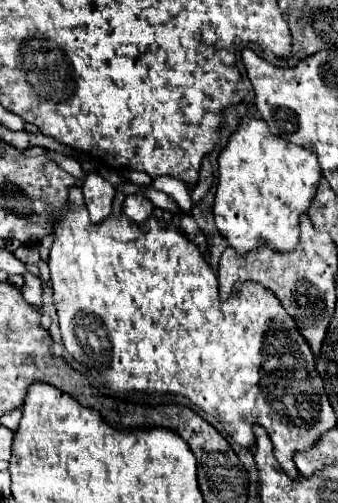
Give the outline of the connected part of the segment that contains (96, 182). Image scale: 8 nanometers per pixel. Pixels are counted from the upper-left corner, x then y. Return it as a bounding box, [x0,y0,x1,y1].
[83,173,115,223]

